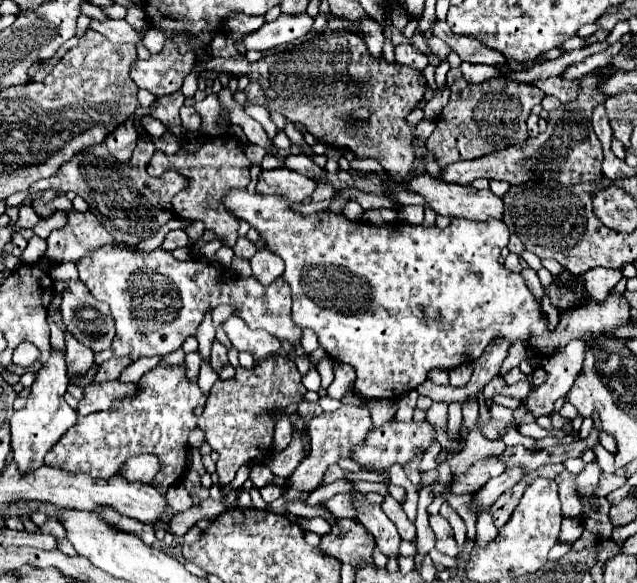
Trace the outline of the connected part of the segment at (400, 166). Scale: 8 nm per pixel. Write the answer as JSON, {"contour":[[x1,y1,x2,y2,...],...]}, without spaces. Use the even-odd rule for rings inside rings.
{"contour":[[326,29,324,35,316,35,310,41,300,43,298,47,292,47,290,51,280,51,268,57,262,57,256,63,248,63,244,55,240,57,230,57,230,59,220,59,220,57,210,57,202,63,206,69,216,71,216,73,236,73,236,75,248,75,250,83,246,89,254,89,254,93,270,93,274,97,274,105,280,105,280,111,294,123,302,123,308,133,318,137,322,143,332,145,332,147,346,147,356,153,356,157,374,157,382,163,388,178,388,185,398,185,405,181,414,165,414,135,412,127,404,121,406,115,424,99,426,93,426,79,422,71,416,71,412,67,404,65,394,65,388,63,386,59,374,59,362,37,354,33,346,33,344,29,340,31,330,31],[358,107,370,107,370,127,368,129,346,129,346,123,354,123,350,119,350,111]]}

